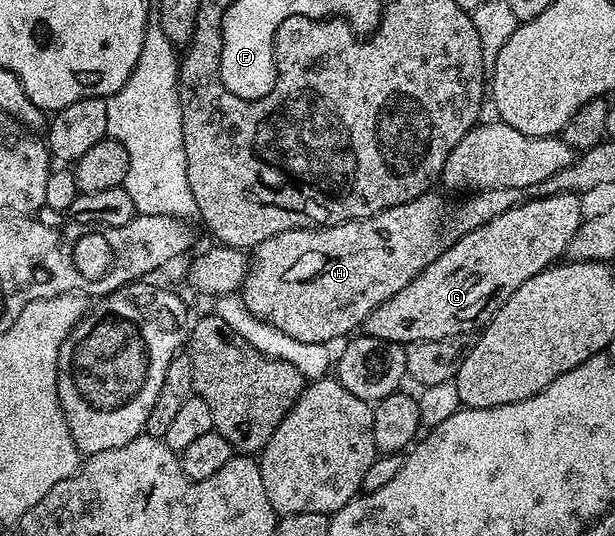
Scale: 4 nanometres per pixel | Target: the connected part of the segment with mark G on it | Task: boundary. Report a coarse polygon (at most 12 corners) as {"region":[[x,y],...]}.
{"region":[[576,194],[468,232],[365,320],[409,344],[473,335],[563,257]]}

